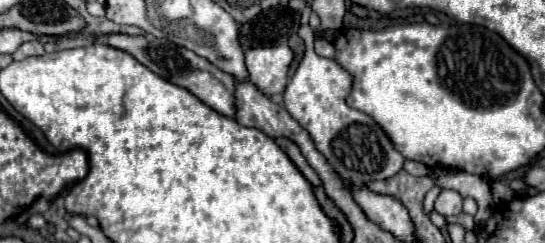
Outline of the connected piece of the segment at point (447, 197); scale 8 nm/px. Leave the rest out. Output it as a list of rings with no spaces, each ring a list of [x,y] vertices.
[[[442,189],[442,193],[436,199],[434,209],[444,215],[444,217],[452,217],[452,215],[460,215],[462,213],[462,195],[458,191],[448,191]]]

